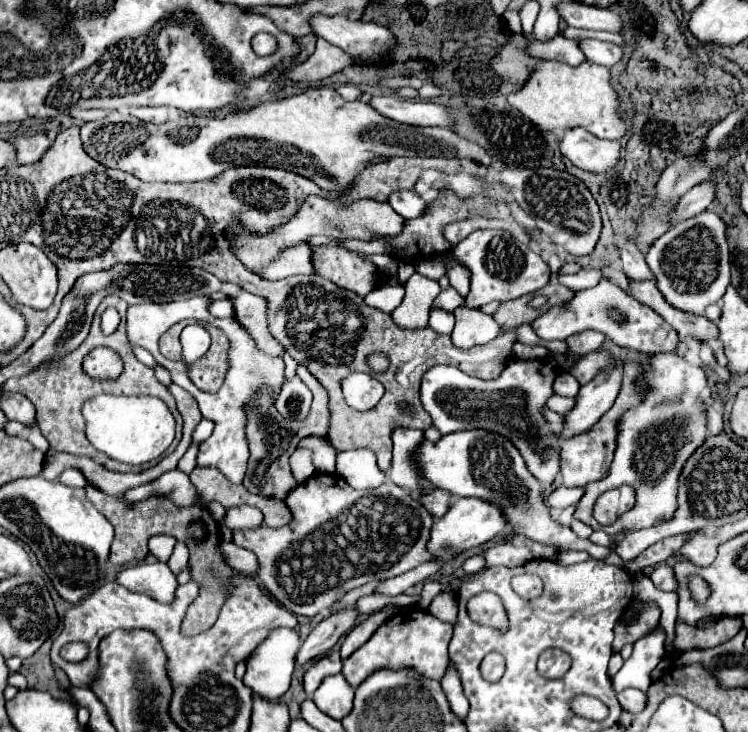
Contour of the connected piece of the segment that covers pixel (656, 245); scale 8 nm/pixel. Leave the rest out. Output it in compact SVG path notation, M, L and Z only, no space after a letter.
M705 210L685 222L675 224L667 234L653 242L647 252L647 266L655 274L657 284L661 286L661 294L671 306L693 314L703 314L709 304L715 304L723 298L731 282L731 262L725 230L727 226L721 216Z

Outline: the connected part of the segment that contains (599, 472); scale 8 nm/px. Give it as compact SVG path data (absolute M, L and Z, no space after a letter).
M625 362L625 378L621 392L613 404L613 408L601 416L599 424L593 426L593 430L587 430L585 434L579 434L577 438L567 438L561 442L561 476L563 476L563 486L587 486L589 482L605 478L609 472L613 452L615 452L615 436L617 436L617 420L619 416L635 406L641 400L641 392L635 388L635 376L639 374L639 364Z

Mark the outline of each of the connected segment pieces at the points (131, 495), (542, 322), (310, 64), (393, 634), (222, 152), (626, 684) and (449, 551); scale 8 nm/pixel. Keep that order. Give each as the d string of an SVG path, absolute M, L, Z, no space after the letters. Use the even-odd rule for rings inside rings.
M169 470L161 478L153 480L151 484L127 490L125 498L129 498L131 502L137 502L137 500L145 500L151 496L163 496L163 494L169 500L177 502L177 506L191 506L195 502L195 496L197 496L195 486L191 484L191 480L185 472Z
M601 280L595 288L579 290L571 302L567 302L565 306L553 306L531 326L535 334L543 340L565 340L571 334L591 328L603 332L615 344L623 348L633 348L643 354L673 352L677 346L677 332L655 310L645 304L639 304L633 296L625 294L615 282L609 280Z
M317 38L317 48L309 60L289 70L287 76L293 80L323 80L349 64L353 64L353 60L341 48L335 48L323 38Z
M405 608L397 616L389 618L359 650L355 650L349 658L343 660L341 674L349 682L349 686L357 688L369 674L377 670L401 670L401 668L413 668L423 678L441 680L449 668L449 654L447 646L453 634L453 626L447 622L441 622L433 614L421 610L421 608Z
M309 88L307 92L303 94L297 94L297 96L291 96L291 98L285 98L285 100L277 100L277 102L265 102L265 104L259 104L247 112L231 112L227 116L221 116L221 118L207 118L207 116L189 116L189 118L183 118L183 120L177 120L175 124L173 122L165 122L163 126L155 126L155 124L145 124L133 116L129 116L125 122L119 122L119 114L111 114L103 120L97 120L97 122L87 122L81 126L81 140L83 140L83 148L85 152L95 158L97 162L101 162L103 166L107 168L119 168L119 170L125 170L125 172L131 172L133 176L137 176L139 180L143 182L197 182L197 180L207 180L207 178L215 178L219 172L225 172L227 168L235 168L235 166L273 166L273 168L285 168L289 172L297 172L299 176L305 176L309 180L313 180L321 190L325 192L333 192L337 196L341 196L349 186L351 182L359 176L359 172L371 164L373 160L377 158L397 158L397 156L405 156L405 158L415 158L415 156L443 156L443 158L469 158L469 144L475 144L475 142L469 142L465 138L461 138L459 134L451 132L451 130L443 130L443 128L419 128L419 126L407 126L407 124L399 124L399 122L393 122L385 116L381 116L377 110L373 110L369 104L365 102L347 102L343 100L337 90L317 90L317 88Z
M659 626L633 644L633 654L629 656L629 660L625 660L621 670L612 678L617 692L625 688L639 688L647 692L651 684L651 672L663 660L663 642L665 634Z
M457 498L449 506L447 514L433 522L427 550L437 562L447 562L447 560L453 560L455 556L459 556L461 552L477 548L483 542L495 538L497 534L501 534L505 530L505 526L507 526L505 516L501 514L501 510L495 504L483 502L479 498Z

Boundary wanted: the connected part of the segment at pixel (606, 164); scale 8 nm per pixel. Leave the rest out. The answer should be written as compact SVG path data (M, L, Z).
M575 128L561 138L561 154L581 170L603 174L619 164L621 144L617 140L595 138L587 130Z

